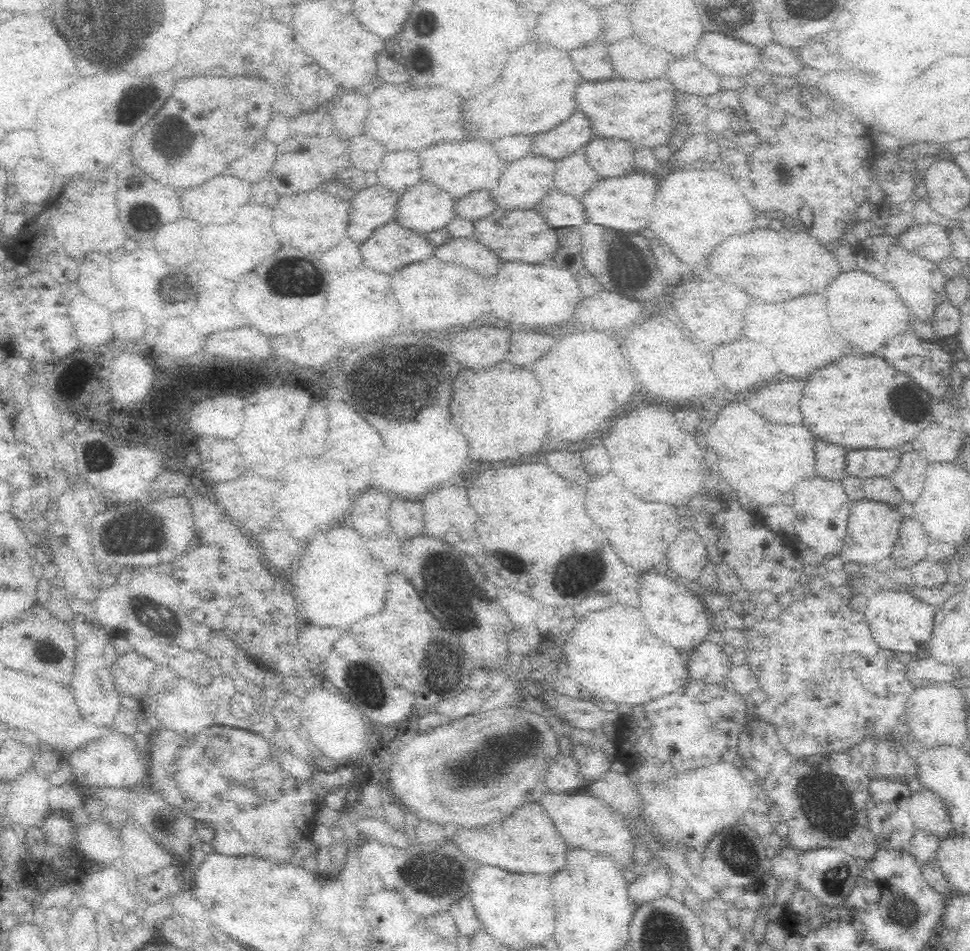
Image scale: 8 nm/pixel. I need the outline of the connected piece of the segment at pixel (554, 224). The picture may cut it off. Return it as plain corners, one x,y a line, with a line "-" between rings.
551,188
534,206
533,208
548,222
552,228
558,232
567,233
568,235
578,235
581,228
588,224
588,211
580,197
566,194
560,189

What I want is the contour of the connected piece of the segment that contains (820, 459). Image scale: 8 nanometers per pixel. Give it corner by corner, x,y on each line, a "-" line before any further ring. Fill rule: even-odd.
826,442
816,444
816,470
818,476
827,482
841,483
850,478
848,476
848,462
846,462
846,448
834,446

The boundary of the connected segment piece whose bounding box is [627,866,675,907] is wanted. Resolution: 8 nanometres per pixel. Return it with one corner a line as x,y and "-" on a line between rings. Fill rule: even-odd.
654,866
643,876
628,878
628,897
639,907
655,898
662,898
668,892
668,888
675,881
667,876
664,868
656,869

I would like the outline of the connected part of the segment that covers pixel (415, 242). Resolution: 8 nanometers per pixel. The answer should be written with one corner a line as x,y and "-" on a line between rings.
396,220
378,228
360,246
364,262
380,272
392,272
406,264
432,258
436,248
426,233
404,228

